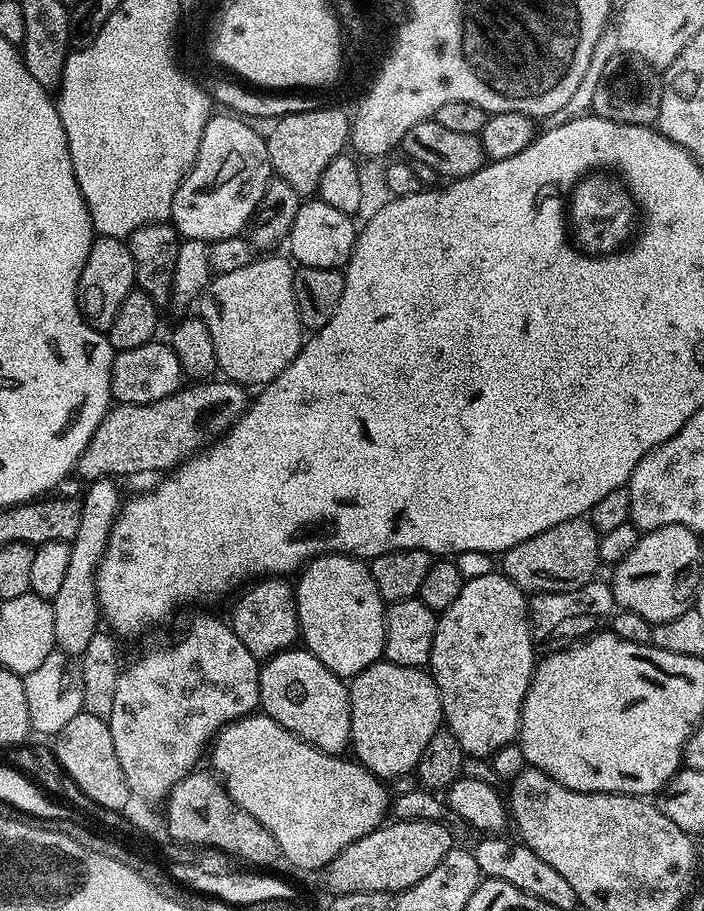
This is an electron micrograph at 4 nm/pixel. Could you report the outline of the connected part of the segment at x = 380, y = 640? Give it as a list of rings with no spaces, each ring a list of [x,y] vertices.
[[[325,554],[309,560],[299,573],[300,581],[294,584],[296,609],[300,619],[302,644],[341,678],[355,678],[362,670],[376,663],[384,655],[384,618],[386,602],[374,586],[369,565],[351,554]]]

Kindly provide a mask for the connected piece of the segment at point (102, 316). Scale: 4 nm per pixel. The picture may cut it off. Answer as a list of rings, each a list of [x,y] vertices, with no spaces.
[[[97,235],[86,258],[86,266],[82,266],[76,291],[76,301],[80,303],[80,312],[88,325],[97,330],[108,329],[116,320],[122,302],[126,302],[136,287],[136,263],[127,243],[119,236]]]

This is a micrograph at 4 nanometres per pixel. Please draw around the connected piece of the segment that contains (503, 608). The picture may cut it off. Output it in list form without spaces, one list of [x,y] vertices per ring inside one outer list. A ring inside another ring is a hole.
[[[499,571],[465,580],[462,594],[454,598],[454,603],[445,612],[439,613],[434,630],[430,675],[440,691],[444,707],[443,723],[447,731],[454,734],[465,757],[487,761],[519,737],[520,708],[538,663],[535,646],[529,597],[523,588]]]

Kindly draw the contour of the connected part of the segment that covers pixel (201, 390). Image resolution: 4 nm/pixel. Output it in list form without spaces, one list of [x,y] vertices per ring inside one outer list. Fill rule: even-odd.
[[[216,378],[211,382],[189,383],[173,396],[158,402],[109,407],[86,450],[80,455],[75,471],[81,472],[85,481],[91,482],[120,476],[140,476],[143,472],[163,473],[183,464],[189,456],[227,432],[244,413],[250,403],[250,396],[244,392],[247,391],[241,385]]]

